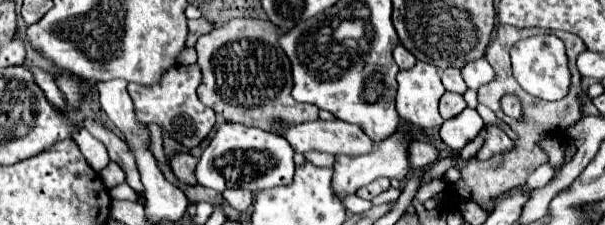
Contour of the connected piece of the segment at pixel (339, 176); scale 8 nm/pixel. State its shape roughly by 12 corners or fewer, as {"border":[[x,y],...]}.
{"border":[[397,130],[373,152],[337,156],[339,198],[385,176],[405,180],[413,132]]}

